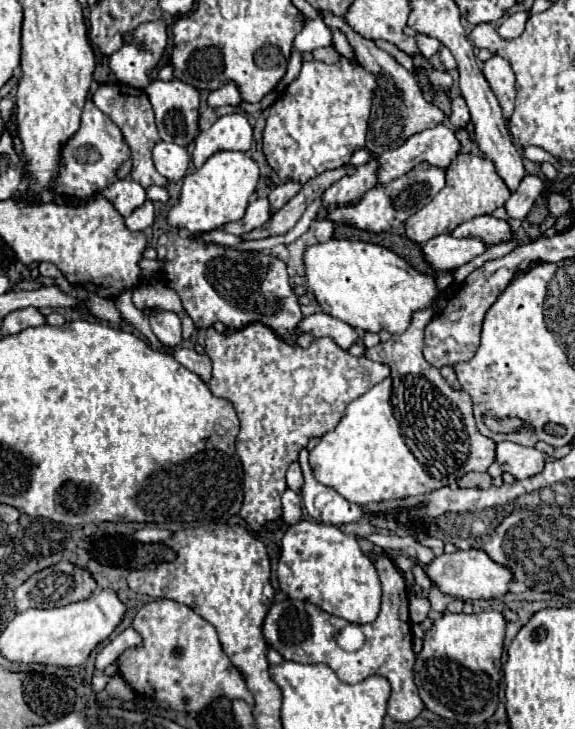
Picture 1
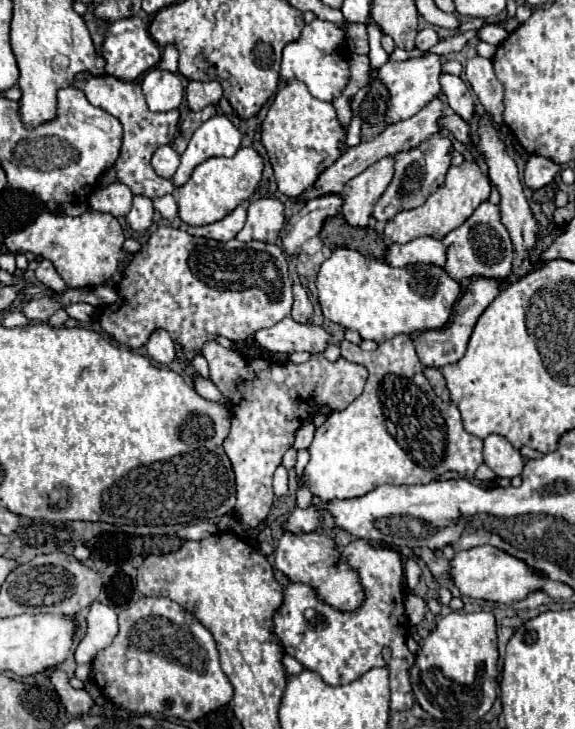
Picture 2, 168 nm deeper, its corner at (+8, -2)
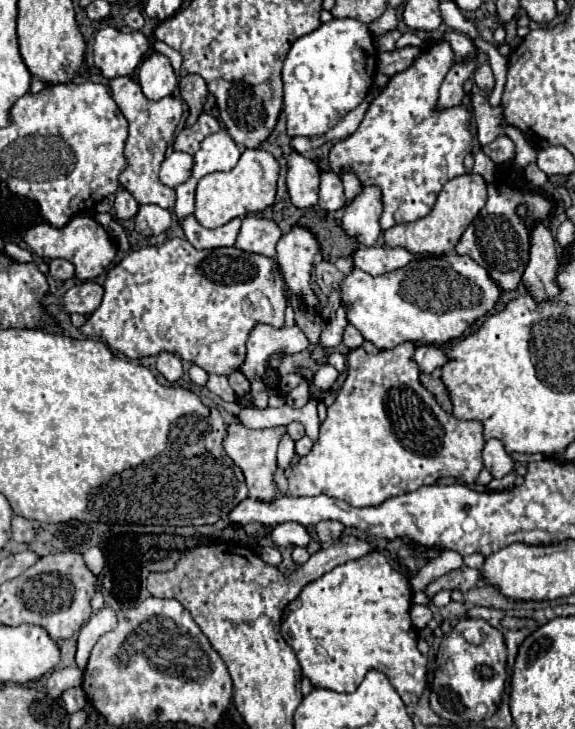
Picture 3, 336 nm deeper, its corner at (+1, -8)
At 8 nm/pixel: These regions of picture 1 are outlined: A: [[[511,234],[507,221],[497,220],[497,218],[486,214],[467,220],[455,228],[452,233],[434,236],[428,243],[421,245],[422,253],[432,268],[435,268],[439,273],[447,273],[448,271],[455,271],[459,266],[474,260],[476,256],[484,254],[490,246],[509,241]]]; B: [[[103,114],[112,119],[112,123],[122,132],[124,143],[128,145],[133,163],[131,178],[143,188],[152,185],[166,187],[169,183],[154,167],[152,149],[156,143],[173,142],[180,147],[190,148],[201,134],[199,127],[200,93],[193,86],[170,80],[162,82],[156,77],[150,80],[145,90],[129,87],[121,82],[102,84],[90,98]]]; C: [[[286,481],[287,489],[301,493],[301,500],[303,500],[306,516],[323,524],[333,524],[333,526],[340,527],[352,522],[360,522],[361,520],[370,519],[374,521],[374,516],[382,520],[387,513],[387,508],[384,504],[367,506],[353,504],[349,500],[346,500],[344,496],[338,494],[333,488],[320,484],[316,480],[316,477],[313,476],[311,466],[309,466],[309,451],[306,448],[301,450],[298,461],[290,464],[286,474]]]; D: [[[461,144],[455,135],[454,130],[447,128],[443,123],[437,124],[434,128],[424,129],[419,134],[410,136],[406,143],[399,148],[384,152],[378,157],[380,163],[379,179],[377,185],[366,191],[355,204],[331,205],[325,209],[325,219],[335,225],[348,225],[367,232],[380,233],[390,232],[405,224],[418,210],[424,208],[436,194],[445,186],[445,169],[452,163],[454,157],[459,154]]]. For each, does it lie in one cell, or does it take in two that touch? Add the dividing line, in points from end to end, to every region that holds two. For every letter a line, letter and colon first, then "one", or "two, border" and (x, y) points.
A: two, border (451, 235), (455, 237), (479, 237), (488, 247)
B: two, border (145, 90), (153, 111), (157, 134), (161, 140)
C: two, border (298, 461), (304, 480), (301, 492)
D: two, border (444, 169), (421, 162), (402, 175), (377, 185)

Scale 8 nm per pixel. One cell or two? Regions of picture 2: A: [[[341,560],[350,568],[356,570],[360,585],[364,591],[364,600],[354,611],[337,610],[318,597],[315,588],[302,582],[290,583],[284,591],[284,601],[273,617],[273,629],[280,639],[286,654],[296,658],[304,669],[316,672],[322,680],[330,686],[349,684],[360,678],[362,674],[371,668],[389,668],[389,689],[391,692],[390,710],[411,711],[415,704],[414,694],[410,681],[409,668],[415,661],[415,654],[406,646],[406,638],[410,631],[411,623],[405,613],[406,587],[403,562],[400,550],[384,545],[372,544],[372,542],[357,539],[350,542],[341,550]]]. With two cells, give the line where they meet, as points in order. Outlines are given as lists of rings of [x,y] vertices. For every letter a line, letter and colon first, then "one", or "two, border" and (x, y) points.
A: one

